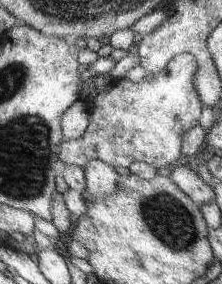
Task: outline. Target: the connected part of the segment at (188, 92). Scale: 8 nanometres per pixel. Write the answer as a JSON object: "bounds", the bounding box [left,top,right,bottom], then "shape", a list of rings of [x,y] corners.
{"bounds":[60,54,204,168],"shape":[[[180,54],[166,70],[148,76],[140,84],[116,80],[108,92],[102,92],[96,98],[86,96],[86,102],[92,102],[90,126],[80,140],[64,140],[60,148],[64,166],[88,168],[94,160],[102,160],[114,168],[130,168],[134,162],[148,162],[156,168],[182,164],[182,136],[186,130],[200,124],[204,106],[196,86],[198,66],[194,54]]]}

